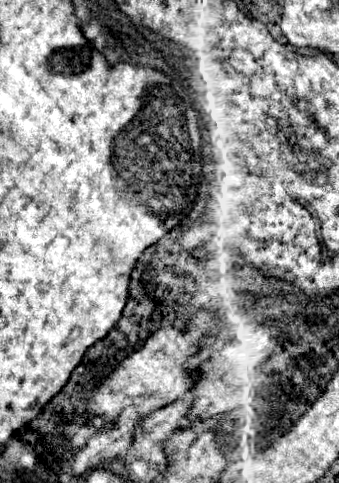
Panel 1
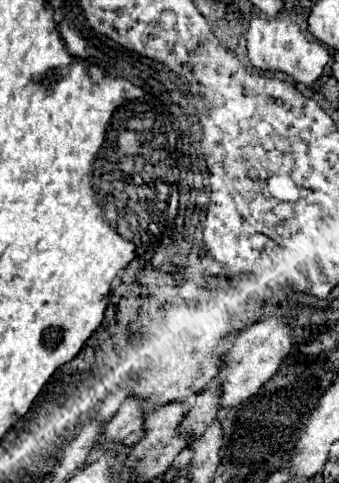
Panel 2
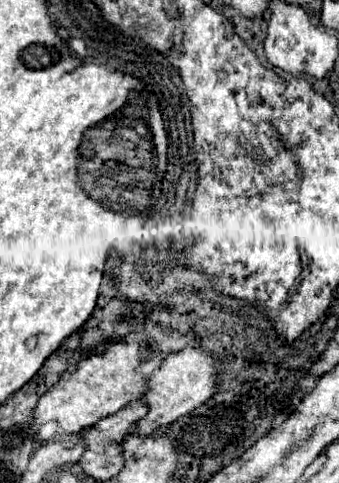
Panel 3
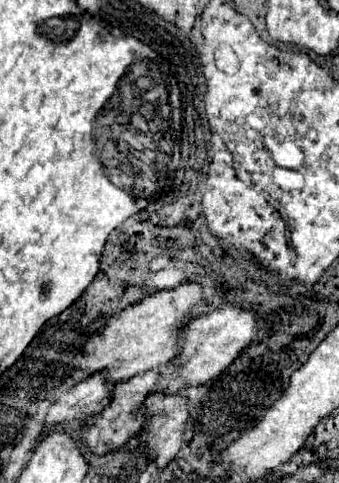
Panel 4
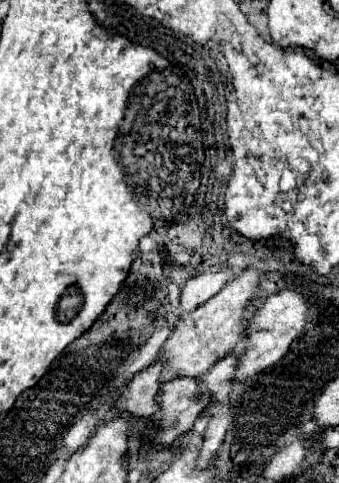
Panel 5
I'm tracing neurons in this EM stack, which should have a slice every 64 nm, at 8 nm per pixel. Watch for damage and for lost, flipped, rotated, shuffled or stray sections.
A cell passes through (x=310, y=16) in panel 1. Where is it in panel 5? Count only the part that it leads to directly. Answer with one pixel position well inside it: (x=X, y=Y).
(x=297, y=20)

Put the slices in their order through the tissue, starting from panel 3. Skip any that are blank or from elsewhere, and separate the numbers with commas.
3, 1, 4, 2, 5

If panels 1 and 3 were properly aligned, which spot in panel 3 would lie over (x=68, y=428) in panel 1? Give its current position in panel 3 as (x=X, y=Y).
(x=37, y=417)

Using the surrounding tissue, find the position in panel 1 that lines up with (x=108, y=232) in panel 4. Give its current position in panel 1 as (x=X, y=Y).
(x=141, y=255)

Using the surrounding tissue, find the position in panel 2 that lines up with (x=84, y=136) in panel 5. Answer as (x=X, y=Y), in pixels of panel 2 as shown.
(x=66, y=164)

